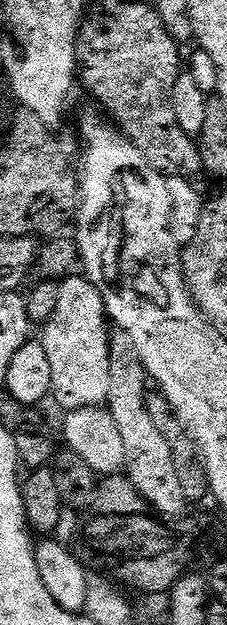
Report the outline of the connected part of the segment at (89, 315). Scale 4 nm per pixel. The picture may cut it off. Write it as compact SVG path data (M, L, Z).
M83 276L60 283L57 310L42 329L41 339L53 370L53 400L67 412L78 408L98 408L109 398L109 346L111 332L107 307L95 285Z

